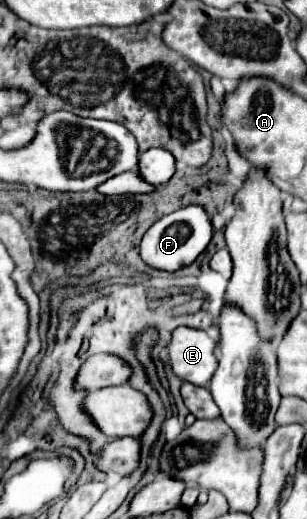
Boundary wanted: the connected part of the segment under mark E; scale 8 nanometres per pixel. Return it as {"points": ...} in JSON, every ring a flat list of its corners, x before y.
{"points":[[179,326,171,334,169,364,181,380,193,382,195,386,205,386,217,368,213,350,215,340,207,332]]}

